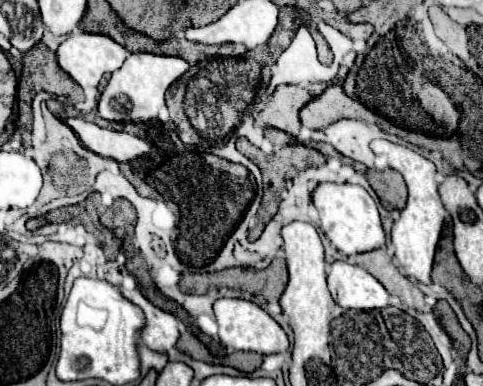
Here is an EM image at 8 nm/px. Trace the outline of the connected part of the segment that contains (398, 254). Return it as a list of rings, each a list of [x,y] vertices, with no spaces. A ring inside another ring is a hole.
[[[373,140],[371,150],[377,156],[383,156],[393,170],[401,172],[401,176],[405,178],[405,184],[409,188],[407,206],[401,210],[401,216],[399,216],[399,220],[395,220],[393,232],[391,232],[391,242],[395,246],[395,262],[397,262],[397,266],[401,266],[405,270],[405,274],[409,278],[413,278],[421,284],[431,284],[433,258],[437,252],[437,244],[439,244],[445,214],[447,214],[447,210],[439,198],[439,192],[437,192],[435,164],[429,162],[427,158],[423,158],[421,154],[413,152],[411,148],[393,144],[389,140]]]

